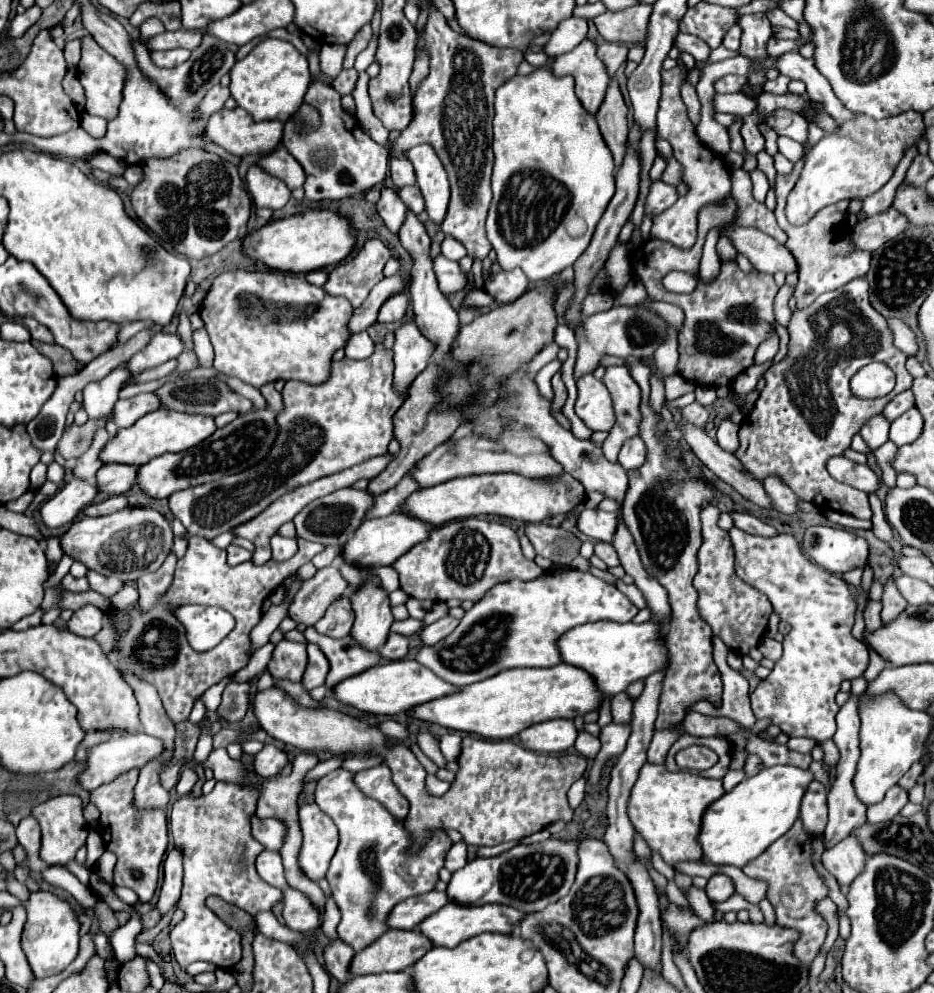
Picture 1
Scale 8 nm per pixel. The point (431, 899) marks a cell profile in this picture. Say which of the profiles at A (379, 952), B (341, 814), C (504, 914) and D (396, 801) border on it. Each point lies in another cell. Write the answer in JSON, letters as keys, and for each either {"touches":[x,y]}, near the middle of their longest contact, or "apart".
{"A":{"touches":[401,929]},"B":{"touches":[400,902]},"C":{"touches":[429,915]},"D":"apart"}

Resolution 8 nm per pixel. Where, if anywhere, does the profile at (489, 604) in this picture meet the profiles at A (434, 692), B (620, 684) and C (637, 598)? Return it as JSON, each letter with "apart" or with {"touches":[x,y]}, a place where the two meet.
{"A":{"touches":[434,672]},"B":{"touches":[582,624]},"C":{"touches":[627,597]}}

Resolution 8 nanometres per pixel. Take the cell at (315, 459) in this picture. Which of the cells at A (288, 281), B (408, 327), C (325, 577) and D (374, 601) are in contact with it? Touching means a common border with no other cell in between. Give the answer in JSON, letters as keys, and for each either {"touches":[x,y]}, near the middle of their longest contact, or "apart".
{"A":{"touches":[313,385]},"B":{"touches":[393,375]},"C":"apart","D":"apart"}

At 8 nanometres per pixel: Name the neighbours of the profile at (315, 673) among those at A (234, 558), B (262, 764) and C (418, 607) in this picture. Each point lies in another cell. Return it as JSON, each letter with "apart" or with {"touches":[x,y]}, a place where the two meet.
{"A":"apart","B":"apart","C":"apart"}

